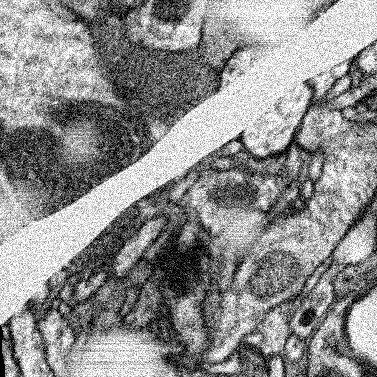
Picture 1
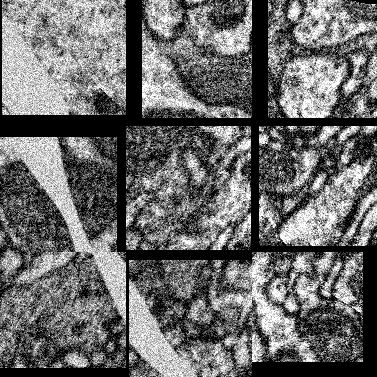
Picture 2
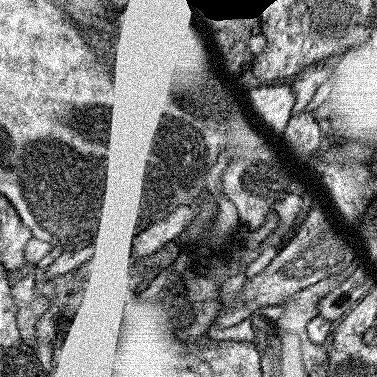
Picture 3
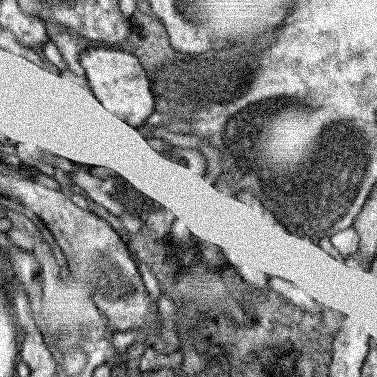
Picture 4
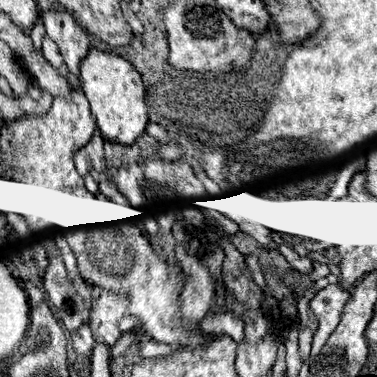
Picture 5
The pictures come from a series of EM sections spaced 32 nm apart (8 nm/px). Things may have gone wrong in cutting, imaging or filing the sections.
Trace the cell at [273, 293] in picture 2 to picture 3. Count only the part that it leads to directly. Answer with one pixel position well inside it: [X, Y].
[316, 329]

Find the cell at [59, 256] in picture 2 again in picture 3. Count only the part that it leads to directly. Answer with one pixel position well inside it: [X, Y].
[69, 261]

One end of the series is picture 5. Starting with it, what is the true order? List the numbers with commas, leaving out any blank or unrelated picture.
5, 1, 3, 4, 2

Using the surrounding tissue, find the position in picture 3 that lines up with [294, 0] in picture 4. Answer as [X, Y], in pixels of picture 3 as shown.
[69, 2]

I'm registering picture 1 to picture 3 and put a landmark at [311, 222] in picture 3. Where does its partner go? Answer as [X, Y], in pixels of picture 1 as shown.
[264, 240]

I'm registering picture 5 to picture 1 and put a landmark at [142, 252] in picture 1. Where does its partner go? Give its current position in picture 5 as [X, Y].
[238, 225]

